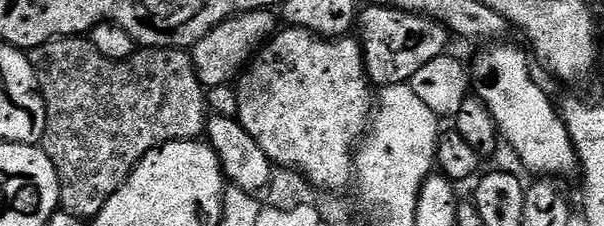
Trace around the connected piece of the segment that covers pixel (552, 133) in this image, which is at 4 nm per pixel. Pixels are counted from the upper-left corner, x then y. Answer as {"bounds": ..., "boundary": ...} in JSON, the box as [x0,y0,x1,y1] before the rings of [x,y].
{"bounds":[471,42,579,178],"boundary":[[[497,42],[481,52],[471,63],[471,88],[476,99],[482,100],[491,110],[497,123],[500,139],[517,151],[521,164],[541,178],[565,178],[568,172],[576,173],[579,165],[577,151],[571,142],[561,113],[549,101],[549,96],[533,81],[529,69],[530,57],[509,42]]]}

